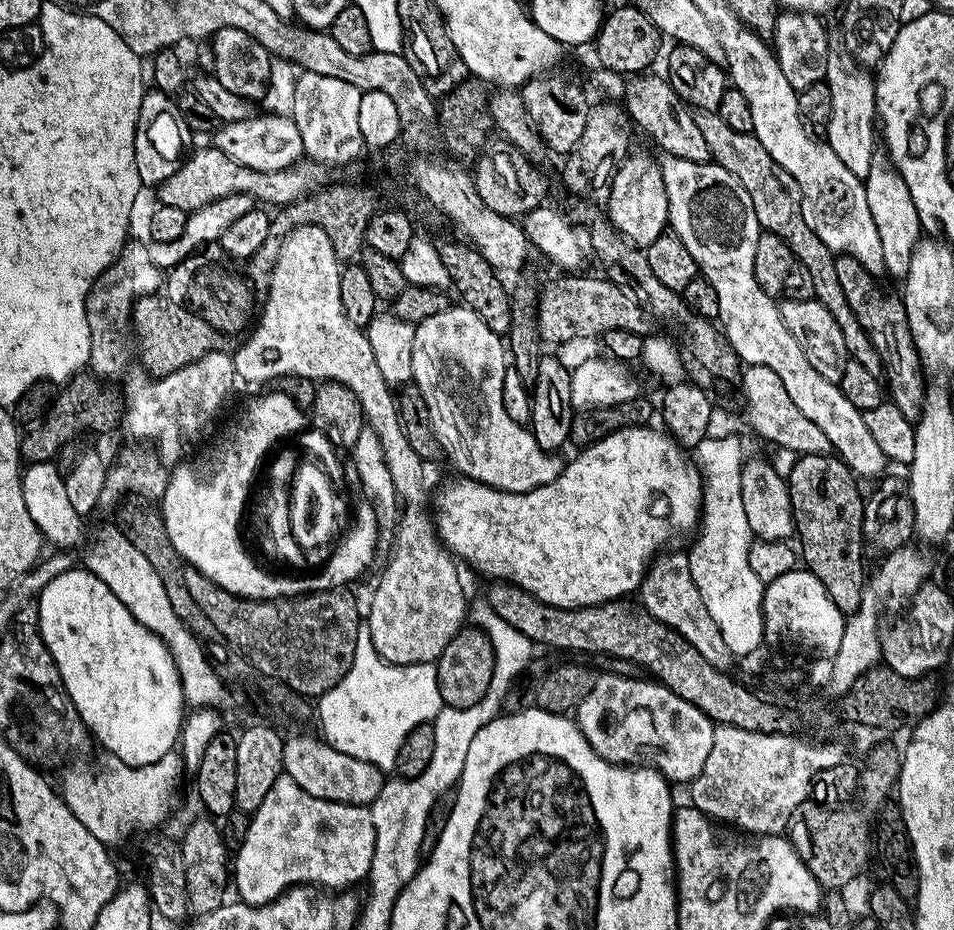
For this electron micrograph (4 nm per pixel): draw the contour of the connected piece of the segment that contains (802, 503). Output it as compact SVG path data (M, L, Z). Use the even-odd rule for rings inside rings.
M825 454L823 456L800 456L796 464L793 466L787 477L788 493L790 494L790 502L792 503L792 522L794 525L795 539L800 539L798 543L798 552L802 557L802 564L807 571L814 574L814 578L818 578L818 582L822 582L822 586L826 586L826 594L830 594L830 602L834 602L834 606L838 606L838 610L845 614L857 612L860 603L864 597L866 587L866 571L864 572L864 556L866 557L866 545L864 543L864 501L865 497L860 496L860 488L856 485L857 477L852 469L848 467L836 454Z

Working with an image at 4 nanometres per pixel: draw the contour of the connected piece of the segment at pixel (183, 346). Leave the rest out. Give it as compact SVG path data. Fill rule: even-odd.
M152 293L136 300L133 308L133 325L142 328L143 340L150 344L150 356L146 359L148 374L153 379L164 379L186 365L194 363L208 353L214 332L206 326L202 318L196 320L179 299L164 296L163 293Z

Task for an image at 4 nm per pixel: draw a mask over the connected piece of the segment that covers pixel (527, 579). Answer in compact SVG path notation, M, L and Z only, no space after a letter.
M652 426L639 428L624 428L621 432L610 434L598 442L587 445L572 461L561 467L559 475L550 482L538 486L529 492L504 492L500 488L491 488L488 484L479 484L477 480L455 478L449 484L440 488L436 496L436 512L434 508L434 527L439 535L440 542L453 557L465 560L472 568L477 568L487 579L492 582L507 582L516 584L522 590L534 594L542 602L555 608L592 608L596 604L607 604L610 600L628 598L639 589L644 581L644 574L648 571L649 564L654 557L665 547L664 544L672 536L672 528L680 532L697 531L700 523L700 506L704 502L704 482L702 473L695 463L686 457L685 449L681 448L667 431L655 432Z

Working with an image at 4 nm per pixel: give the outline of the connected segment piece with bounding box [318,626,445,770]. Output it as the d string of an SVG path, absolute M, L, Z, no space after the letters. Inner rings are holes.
M361 626L350 670L327 694L319 697L322 738L334 750L370 762L381 770L395 769L398 750L414 726L435 721L444 699L438 690L435 663L388 664L374 650L370 630Z

